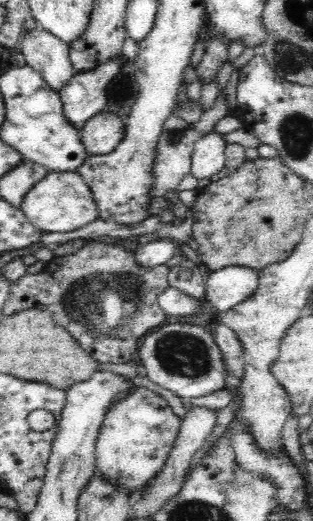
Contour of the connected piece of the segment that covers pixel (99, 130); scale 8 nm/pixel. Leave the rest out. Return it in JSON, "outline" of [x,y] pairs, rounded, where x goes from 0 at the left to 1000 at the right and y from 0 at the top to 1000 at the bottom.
{"outline":[[[339,213],[288,225],[256,250],[259,273],[272,278],[278,298],[358,294],[399,261],[399,228]]]}

